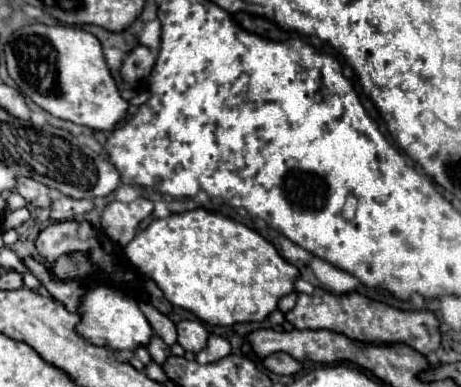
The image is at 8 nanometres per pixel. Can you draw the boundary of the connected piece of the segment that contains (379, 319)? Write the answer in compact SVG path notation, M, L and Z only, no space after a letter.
M317 289L313 295L301 293L297 305L285 317L297 329L329 329L361 343L403 343L413 347L421 355L429 355L431 351L437 351L441 345L439 323L433 313L399 311L385 303L371 301L359 293L335 295L325 289Z

